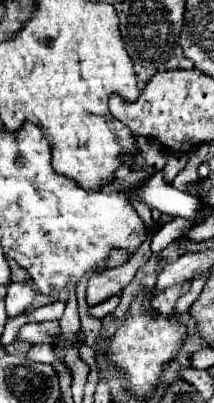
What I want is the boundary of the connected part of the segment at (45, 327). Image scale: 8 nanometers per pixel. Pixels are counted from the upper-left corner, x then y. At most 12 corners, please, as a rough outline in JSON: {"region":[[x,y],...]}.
{"region":[[58,321],[22,325],[16,339],[36,343],[56,343]]}

